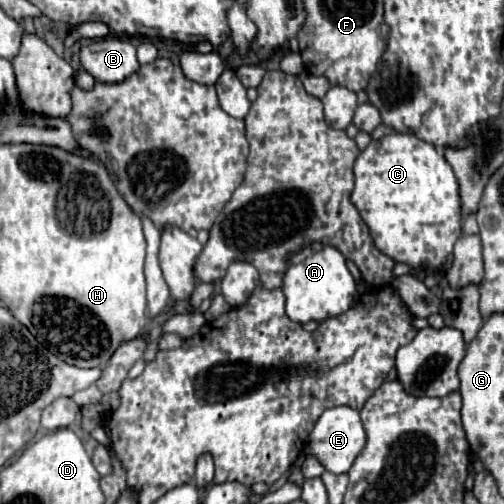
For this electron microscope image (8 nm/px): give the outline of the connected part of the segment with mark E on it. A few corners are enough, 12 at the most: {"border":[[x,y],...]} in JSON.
{"border":[[326,409],[306,443],[330,473],[348,473],[366,445],[360,413]]}

